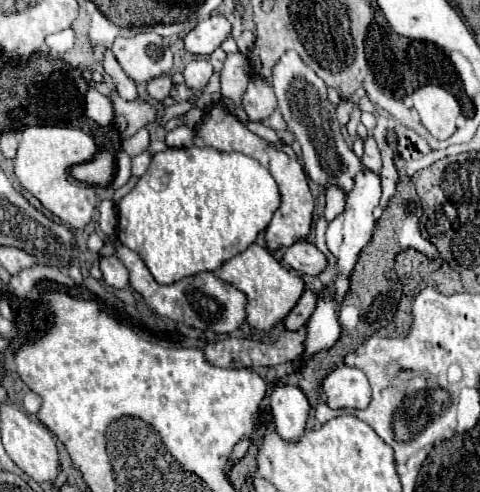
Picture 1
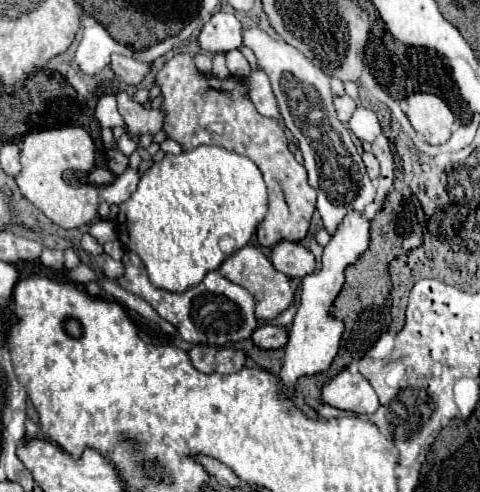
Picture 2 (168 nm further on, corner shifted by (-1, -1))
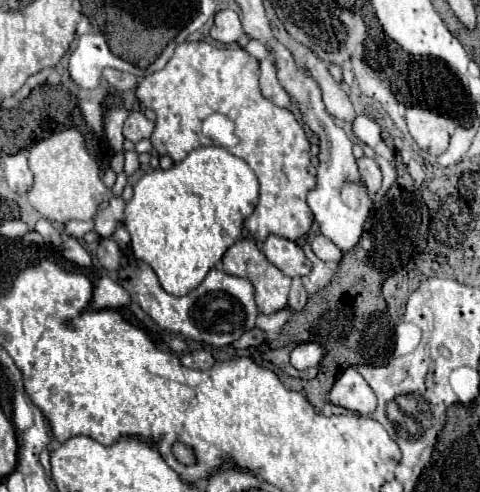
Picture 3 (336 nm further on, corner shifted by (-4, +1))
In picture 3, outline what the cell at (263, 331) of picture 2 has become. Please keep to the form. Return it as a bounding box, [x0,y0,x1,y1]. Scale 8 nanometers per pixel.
[232,328,264,348]

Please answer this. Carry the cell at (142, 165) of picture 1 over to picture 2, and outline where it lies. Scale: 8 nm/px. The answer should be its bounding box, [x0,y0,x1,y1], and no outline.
[101,168,139,204]

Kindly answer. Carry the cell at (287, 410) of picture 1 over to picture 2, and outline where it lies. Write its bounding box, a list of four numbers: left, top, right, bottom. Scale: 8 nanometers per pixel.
[279,212,371,400]

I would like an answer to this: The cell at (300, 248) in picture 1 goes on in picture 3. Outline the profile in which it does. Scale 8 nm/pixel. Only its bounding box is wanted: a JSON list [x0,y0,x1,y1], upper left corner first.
[262,236,312,278]

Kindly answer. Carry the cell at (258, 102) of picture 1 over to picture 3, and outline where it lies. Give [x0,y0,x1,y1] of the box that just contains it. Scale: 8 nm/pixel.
[260,58,290,106]

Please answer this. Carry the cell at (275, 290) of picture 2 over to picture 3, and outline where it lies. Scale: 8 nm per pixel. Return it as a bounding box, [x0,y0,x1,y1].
[222,238,292,314]

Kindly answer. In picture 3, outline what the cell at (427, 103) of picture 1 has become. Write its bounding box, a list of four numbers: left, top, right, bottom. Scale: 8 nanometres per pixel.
[405,106,450,156]

